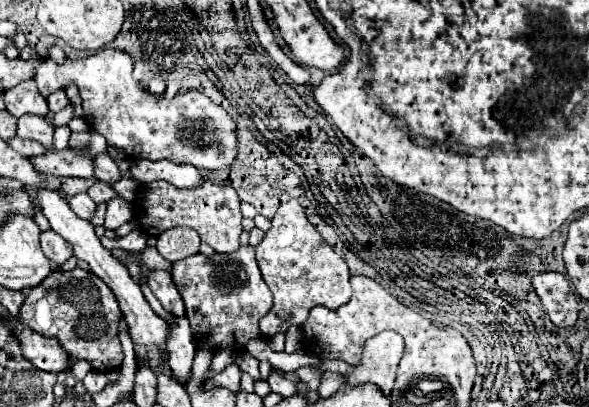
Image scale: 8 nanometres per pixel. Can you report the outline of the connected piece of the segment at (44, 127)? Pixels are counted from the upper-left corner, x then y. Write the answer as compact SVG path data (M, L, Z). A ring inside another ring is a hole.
M25 115L17 121L17 135L21 139L39 141L47 151L53 149L53 125L45 117Z

